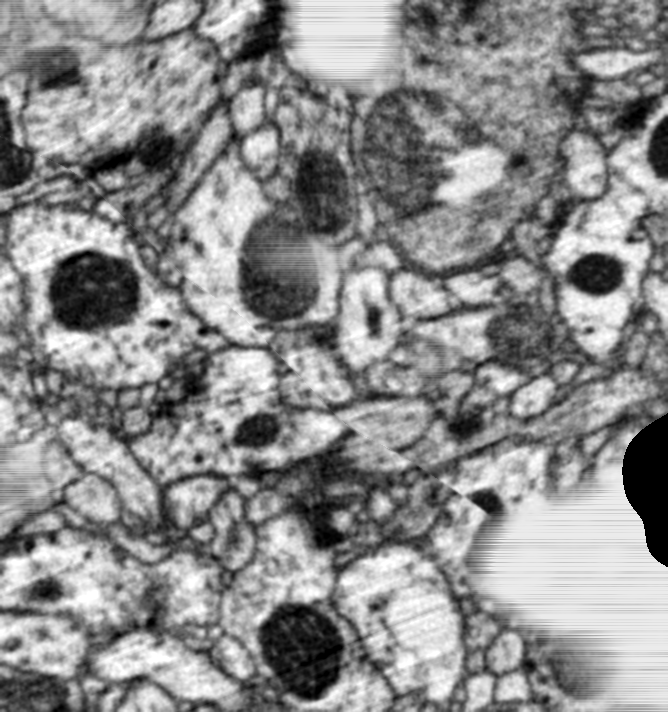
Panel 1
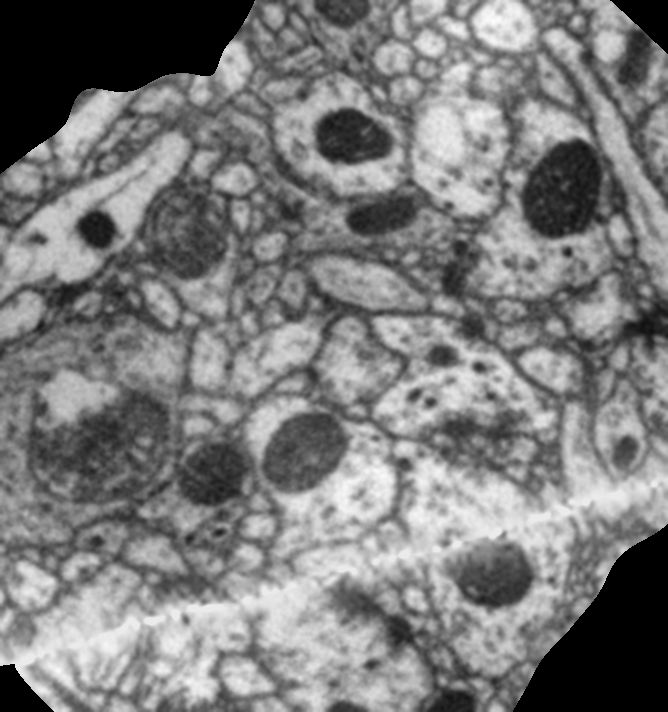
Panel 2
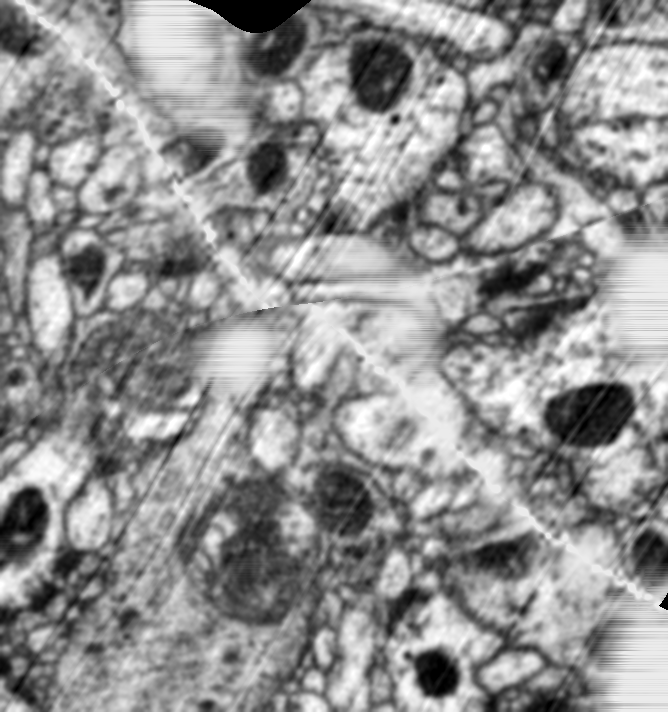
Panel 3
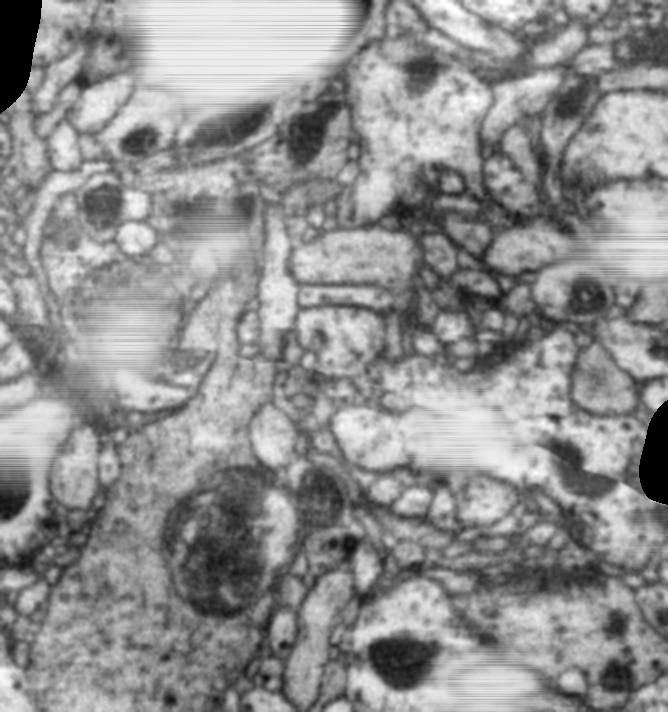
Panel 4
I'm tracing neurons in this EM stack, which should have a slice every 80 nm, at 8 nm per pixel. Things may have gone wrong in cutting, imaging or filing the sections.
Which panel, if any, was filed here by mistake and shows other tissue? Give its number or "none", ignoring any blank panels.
none

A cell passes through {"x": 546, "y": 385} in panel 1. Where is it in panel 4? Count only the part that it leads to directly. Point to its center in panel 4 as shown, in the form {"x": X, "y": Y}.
{"x": 134, "y": 238}

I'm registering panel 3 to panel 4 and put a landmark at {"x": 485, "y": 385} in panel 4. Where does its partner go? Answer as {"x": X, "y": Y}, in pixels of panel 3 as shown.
{"x": 530, "y": 349}

